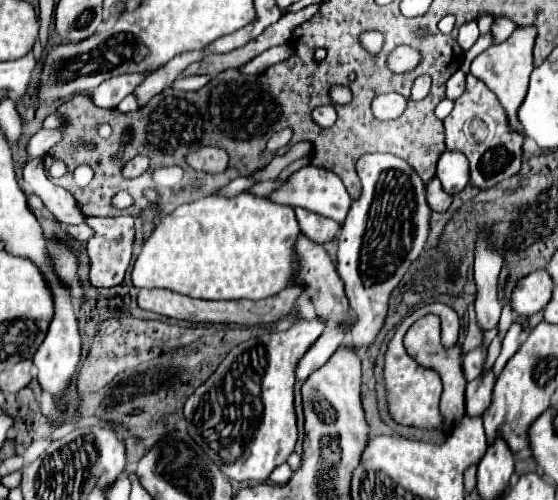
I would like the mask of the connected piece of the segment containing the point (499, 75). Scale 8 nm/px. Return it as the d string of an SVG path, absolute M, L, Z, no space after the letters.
M519 27L519 29L513 31L513 35L505 43L489 47L487 51L479 53L471 63L471 75L483 79L487 83L487 87L497 95L499 103L505 109L509 127L517 133L523 133L521 127L519 127L517 111L519 111L519 103L523 103L523 95L527 93L529 75L533 71L533 41L535 41L535 35L537 35L535 27Z

